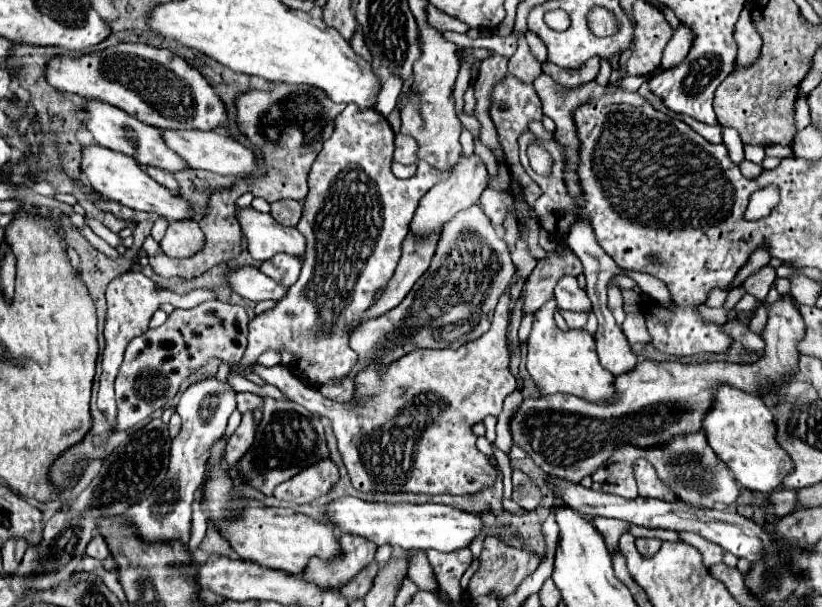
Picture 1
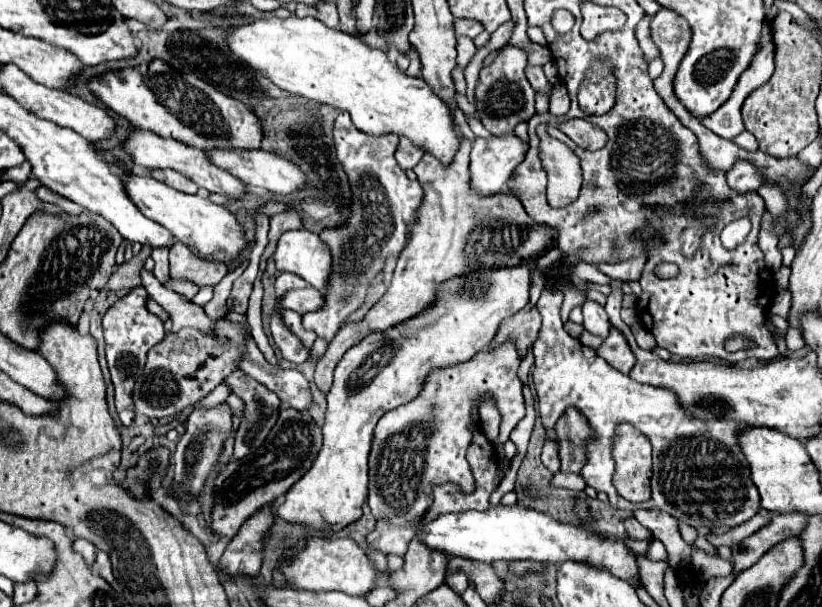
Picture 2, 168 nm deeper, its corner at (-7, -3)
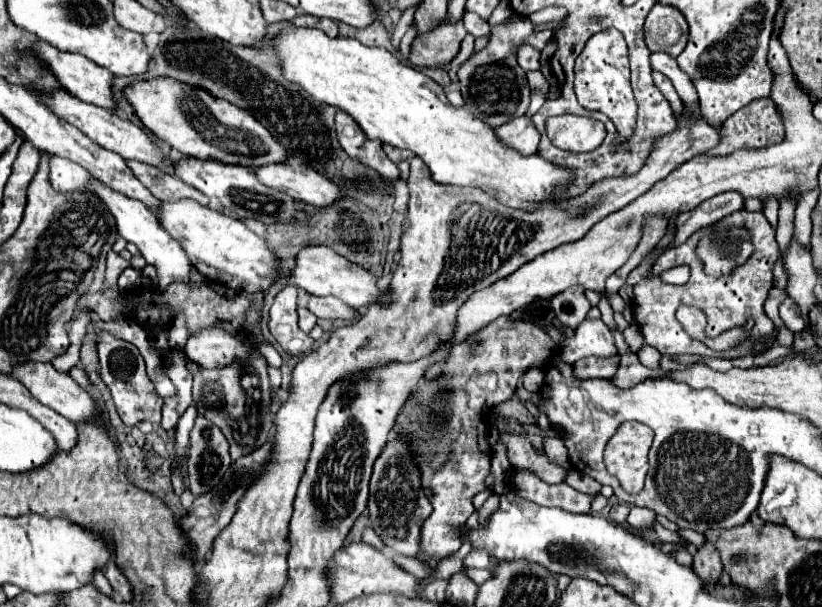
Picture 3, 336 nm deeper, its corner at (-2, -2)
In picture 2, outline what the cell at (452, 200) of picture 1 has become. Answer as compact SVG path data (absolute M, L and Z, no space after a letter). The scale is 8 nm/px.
M515 132L477 138L471 150L471 186L479 194L505 190L509 176L525 160L527 150L529 142L523 142Z

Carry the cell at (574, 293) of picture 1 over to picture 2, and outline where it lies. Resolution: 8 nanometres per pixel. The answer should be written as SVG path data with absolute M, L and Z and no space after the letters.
M585 300L585 304L583 304L583 318L585 318L583 326L585 326L587 332L591 332L591 334L595 334L595 336L599 336L603 340L609 336L611 324L609 324L609 318L607 318L605 310L599 304L595 304L591 300Z

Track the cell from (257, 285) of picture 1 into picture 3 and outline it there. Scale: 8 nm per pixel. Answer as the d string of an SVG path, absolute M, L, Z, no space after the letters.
M310 295L308 309L320 319L354 319L354 309L334 297Z

